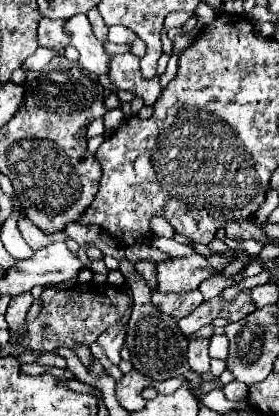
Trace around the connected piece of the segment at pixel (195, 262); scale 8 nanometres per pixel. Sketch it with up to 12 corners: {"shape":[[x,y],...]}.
{"shape":[[197,252],[155,268],[157,292],[191,292],[211,274]]}

